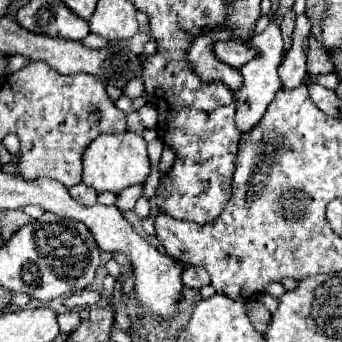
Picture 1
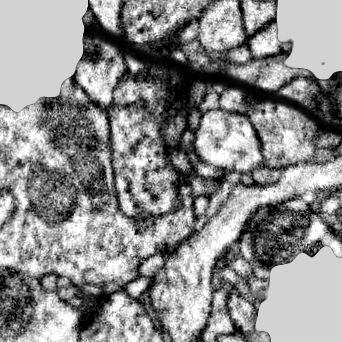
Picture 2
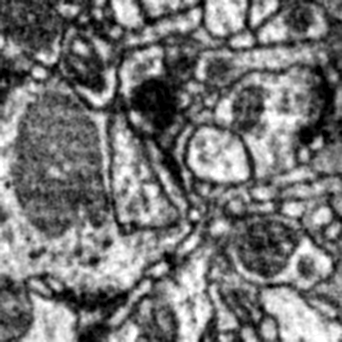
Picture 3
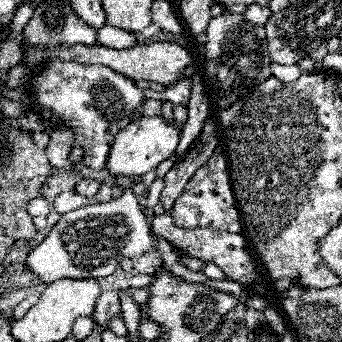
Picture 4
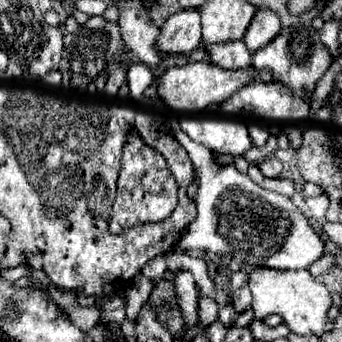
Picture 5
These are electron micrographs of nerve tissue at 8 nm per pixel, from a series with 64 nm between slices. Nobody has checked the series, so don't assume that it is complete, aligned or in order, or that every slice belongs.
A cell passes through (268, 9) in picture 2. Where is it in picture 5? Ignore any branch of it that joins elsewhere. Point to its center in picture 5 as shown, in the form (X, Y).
(265, 25)

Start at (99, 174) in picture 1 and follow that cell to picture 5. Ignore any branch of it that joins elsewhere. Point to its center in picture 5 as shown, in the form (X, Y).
(223, 129)

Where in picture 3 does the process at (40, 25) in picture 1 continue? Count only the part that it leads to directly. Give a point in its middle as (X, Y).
(306, 22)

